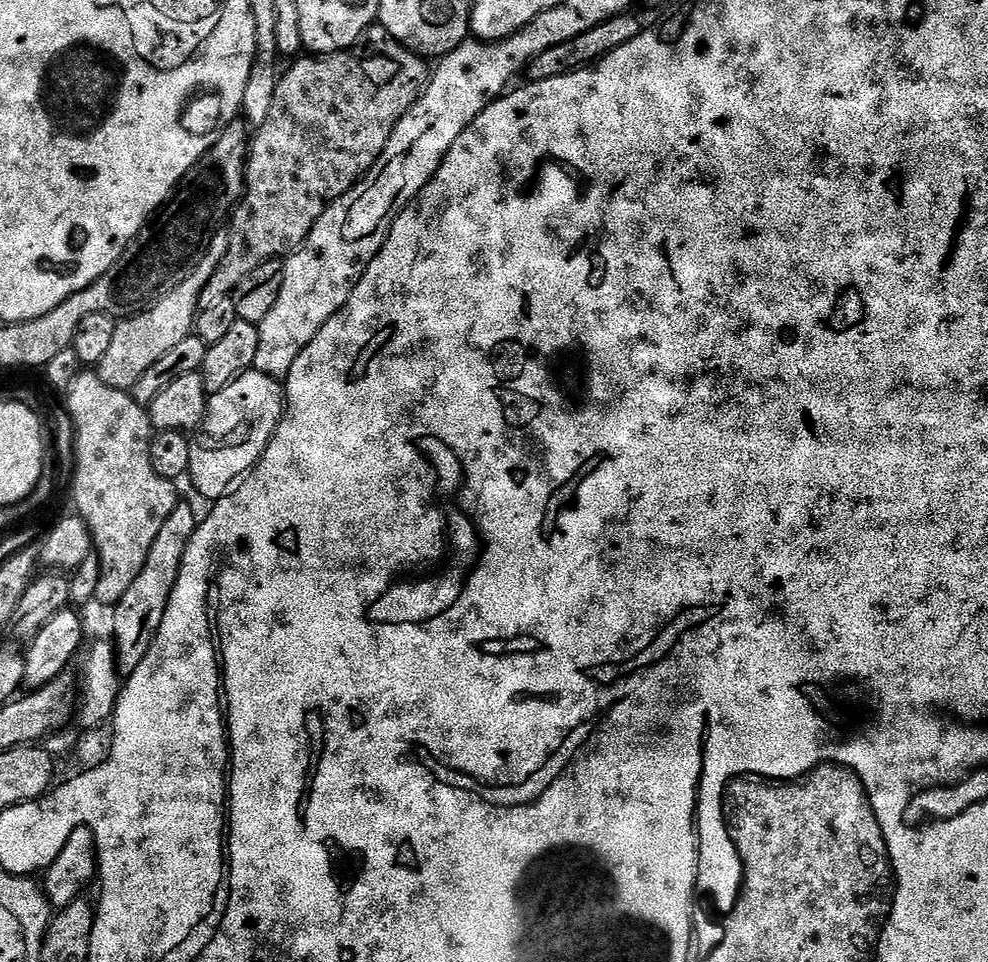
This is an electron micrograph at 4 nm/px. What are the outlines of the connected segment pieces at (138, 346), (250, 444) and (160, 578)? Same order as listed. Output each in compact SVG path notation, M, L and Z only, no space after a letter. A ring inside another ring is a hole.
M227 235L216 236L210 250L206 250L202 262L194 266L190 278L186 278L182 286L170 290L170 294L161 298L154 307L117 323L112 345L108 347L106 355L98 365L100 377L102 382L106 382L106 386L131 390L138 382L138 378L142 378L142 374L146 374L146 370L154 366L154 362L159 362L173 346L178 346L182 338L193 335L196 327L196 313L200 311L202 290L206 290L206 282L214 278L222 258L226 258L227 249Z
M255 370L230 382L226 390L211 393L208 414L191 437L188 467L190 481L208 502L228 495L233 485L255 468L284 418L285 403L285 385L277 377Z
M184 502L177 503L174 510L170 510L170 518L162 525L162 530L158 533L158 538L154 538L154 546L150 546L150 554L146 554L146 566L142 566L142 574L134 578L130 590L122 594L122 598L114 606L116 612L112 616L112 636L111 643L116 650L116 669L120 671L121 677L127 678L142 666L146 654L150 654L150 646L154 646L154 638L158 634L158 626L162 626L162 618L166 615L166 606L170 602L170 594L178 582L178 570L182 566L182 558L186 558L186 546L190 546L190 538L194 538L198 515L190 505Z

